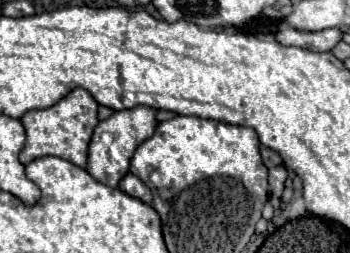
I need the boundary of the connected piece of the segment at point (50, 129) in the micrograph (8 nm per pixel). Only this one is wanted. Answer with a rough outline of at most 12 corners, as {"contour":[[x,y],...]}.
{"contour":[[84,88],[20,118],[22,164],[58,156],[80,168],[98,126]]}

